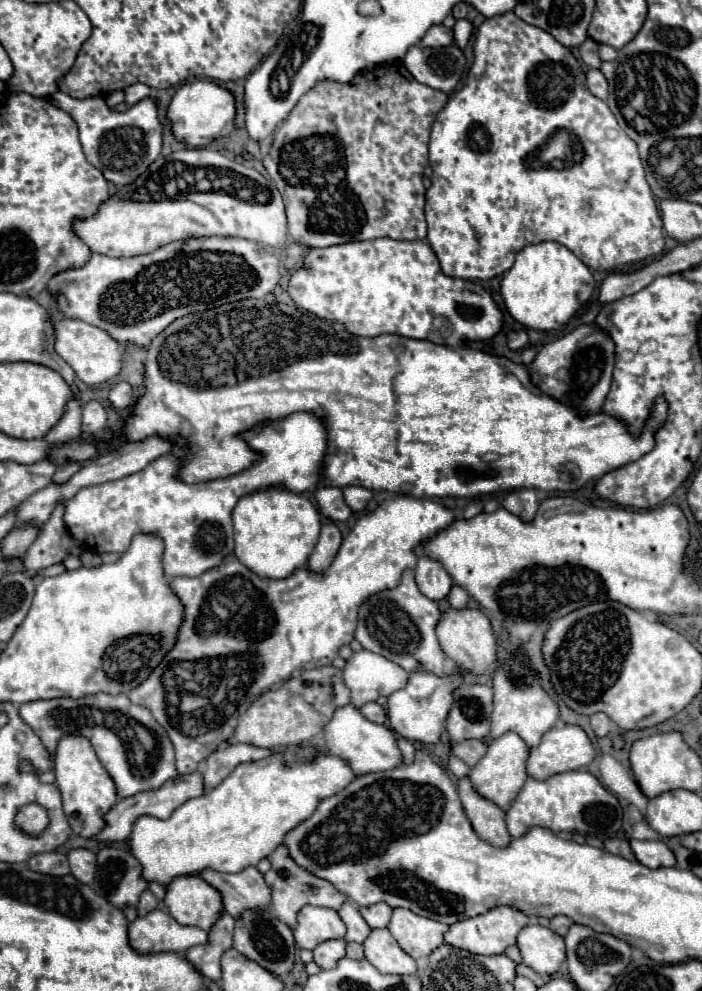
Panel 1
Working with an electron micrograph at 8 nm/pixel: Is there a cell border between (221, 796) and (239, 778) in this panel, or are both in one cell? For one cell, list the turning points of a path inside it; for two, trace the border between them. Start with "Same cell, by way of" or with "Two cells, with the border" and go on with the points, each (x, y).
Same cell, by way of (227, 784)

